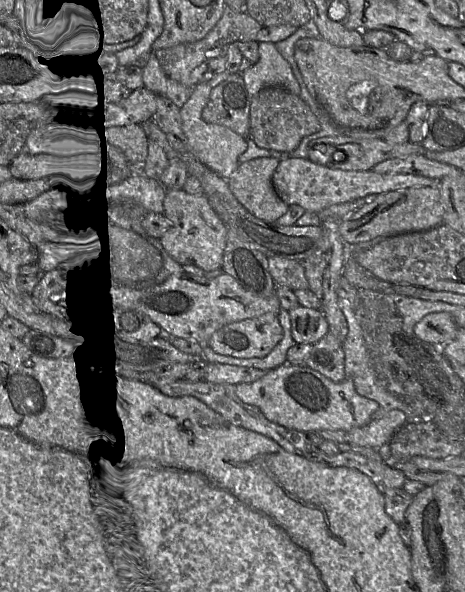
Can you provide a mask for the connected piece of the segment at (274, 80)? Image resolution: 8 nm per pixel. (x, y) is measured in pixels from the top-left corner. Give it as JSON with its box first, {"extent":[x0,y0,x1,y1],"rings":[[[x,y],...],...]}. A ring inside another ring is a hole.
{"extent":[242,43,301,99],"rings":[[[259,43],[260,59],[242,73],[250,99],[266,87],[283,87],[300,96],[301,89],[288,61],[280,54],[274,43]]]}

